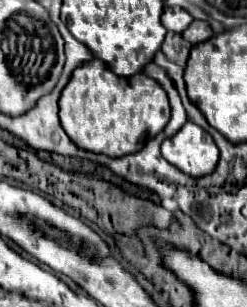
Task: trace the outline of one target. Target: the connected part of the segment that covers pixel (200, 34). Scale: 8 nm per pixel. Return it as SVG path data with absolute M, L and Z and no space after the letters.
M193 21L193 23L187 27L187 31L183 33L183 37L185 37L187 41L191 41L193 45L197 45L197 43L203 43L205 39L211 39L211 37L213 37L213 29L209 27L207 21Z

